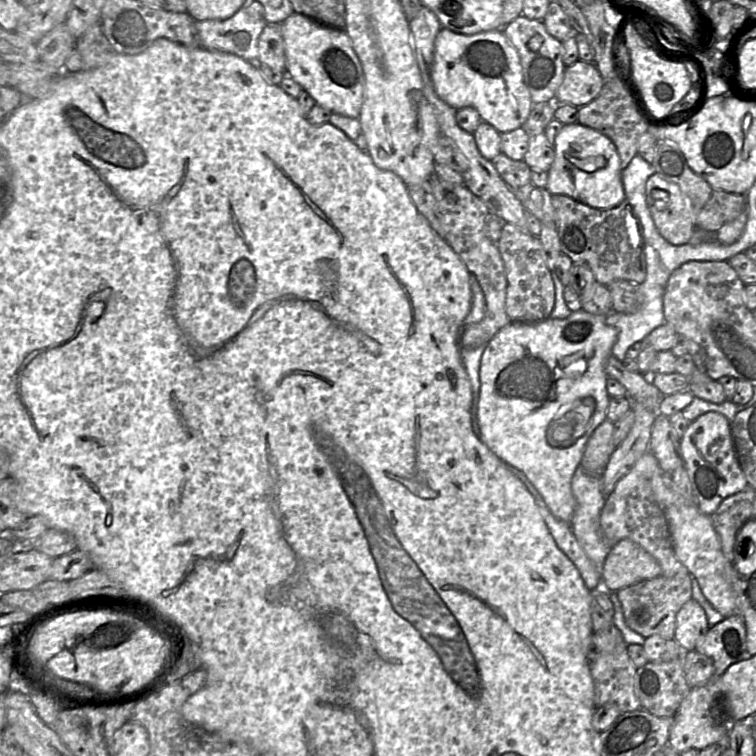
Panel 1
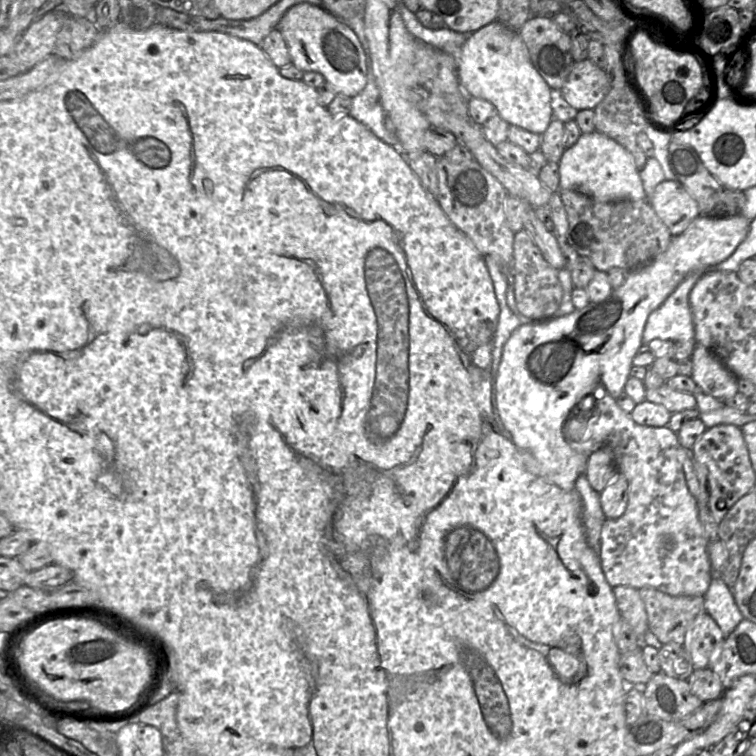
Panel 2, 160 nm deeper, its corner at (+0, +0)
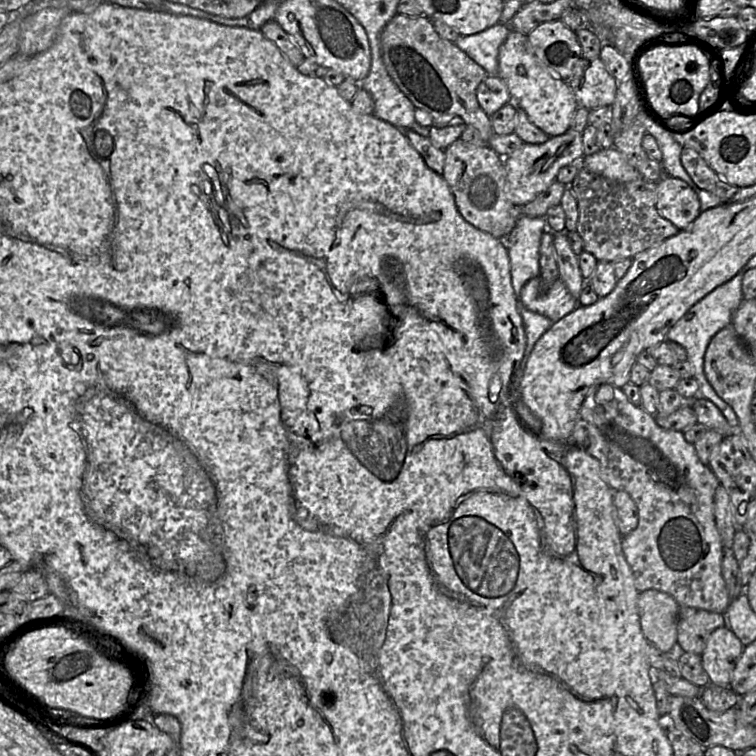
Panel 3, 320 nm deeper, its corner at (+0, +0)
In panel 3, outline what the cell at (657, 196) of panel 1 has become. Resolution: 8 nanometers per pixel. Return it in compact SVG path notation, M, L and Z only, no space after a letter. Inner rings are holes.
M665 176L657 183L656 209L679 231L688 229L702 212L693 189L683 180Z

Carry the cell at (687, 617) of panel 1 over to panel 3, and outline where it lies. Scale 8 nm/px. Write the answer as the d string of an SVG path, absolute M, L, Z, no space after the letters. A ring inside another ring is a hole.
M728 627L717 628L709 635L705 649L700 656L710 683L729 687L733 670L744 647Z

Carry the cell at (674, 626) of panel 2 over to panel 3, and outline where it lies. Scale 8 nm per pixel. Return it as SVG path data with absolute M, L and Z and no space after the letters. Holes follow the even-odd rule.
M680 607L677 645L685 652L701 655L709 635L720 627L726 627L724 614L691 607Z

